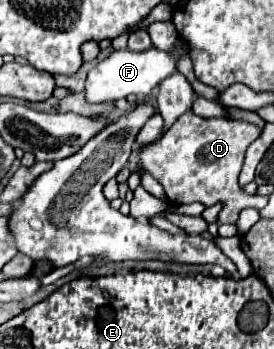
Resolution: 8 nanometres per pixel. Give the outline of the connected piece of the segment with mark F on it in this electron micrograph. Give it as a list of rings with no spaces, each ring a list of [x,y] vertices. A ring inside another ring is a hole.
[[[176,39],[174,47],[166,53],[162,49],[150,47],[148,51],[130,51],[130,49],[120,49],[110,53],[104,61],[100,61],[94,69],[90,69],[88,79],[86,79],[86,99],[90,103],[102,103],[102,101],[118,101],[128,95],[138,95],[146,97],[150,95],[162,79],[170,77],[170,73],[178,73],[178,61],[182,57],[188,57],[190,49],[186,41]]]

